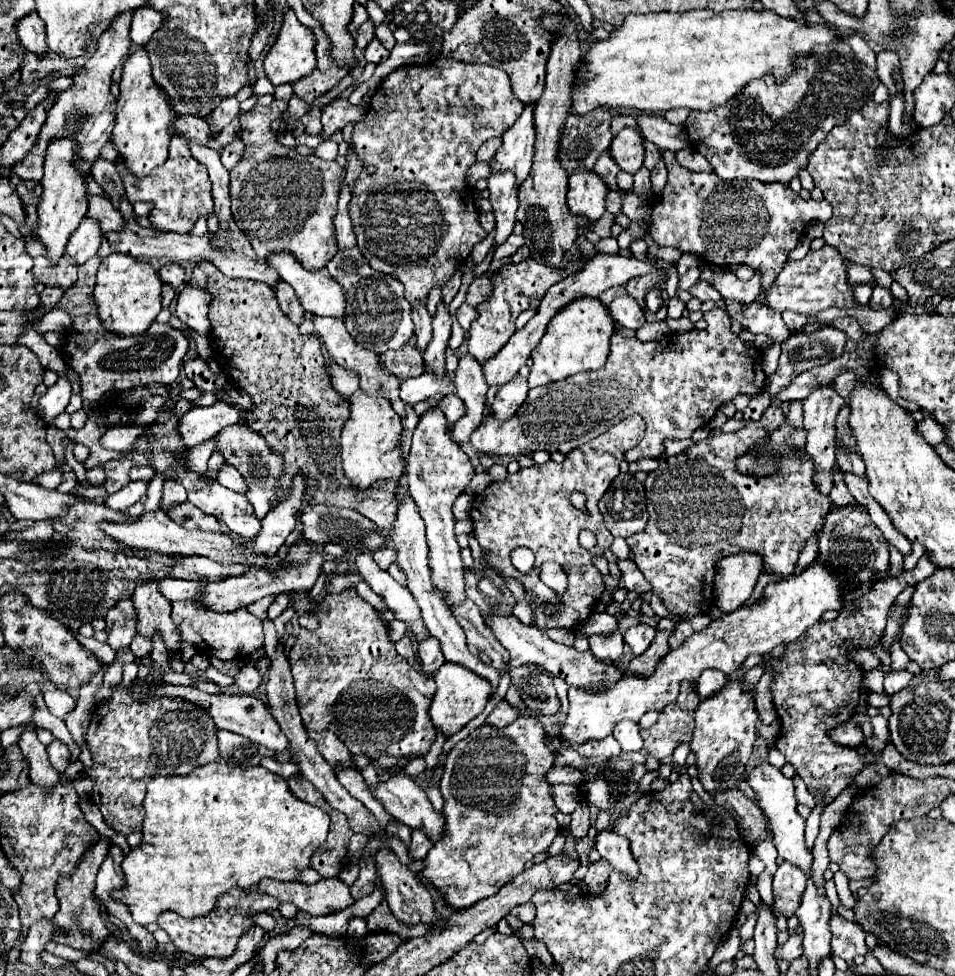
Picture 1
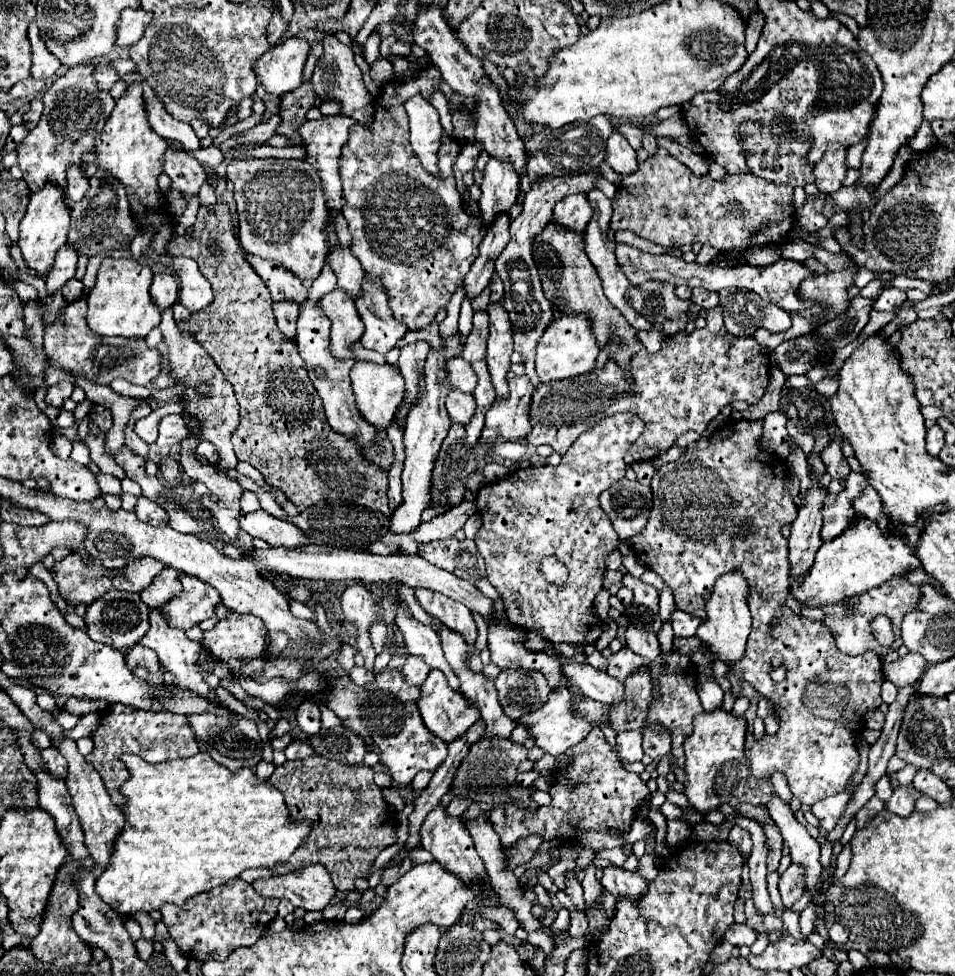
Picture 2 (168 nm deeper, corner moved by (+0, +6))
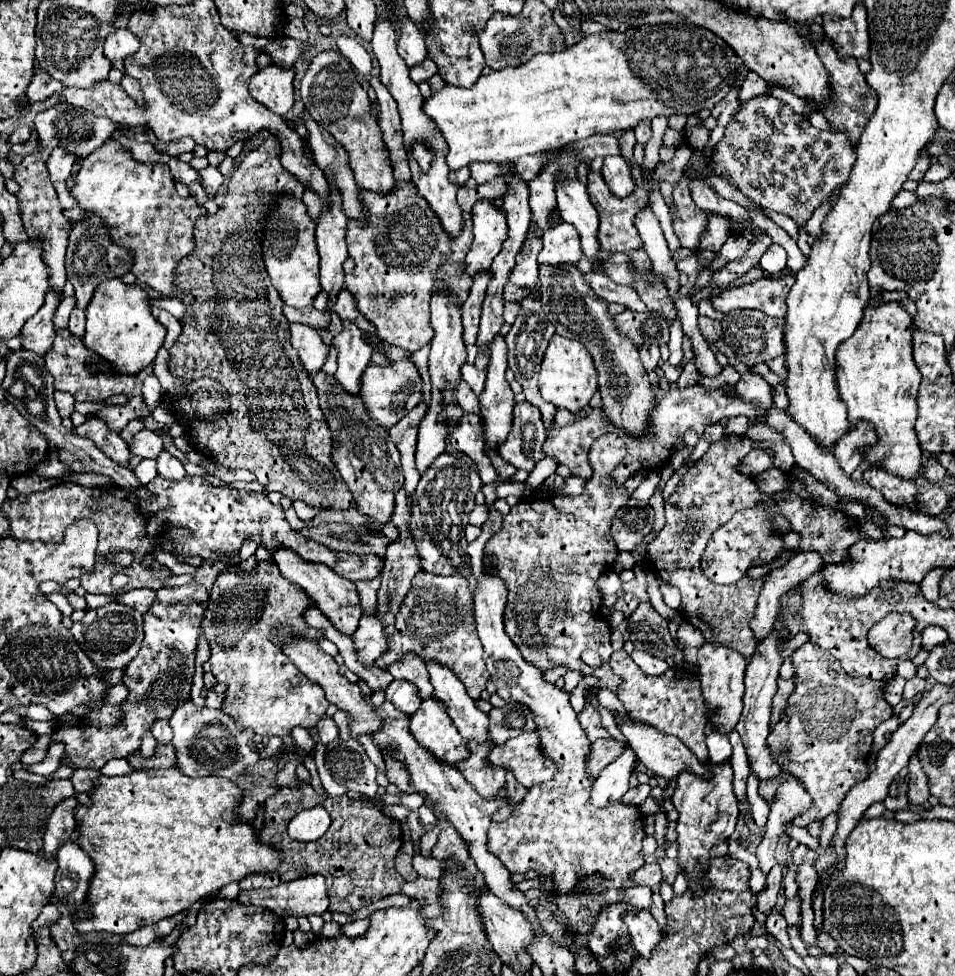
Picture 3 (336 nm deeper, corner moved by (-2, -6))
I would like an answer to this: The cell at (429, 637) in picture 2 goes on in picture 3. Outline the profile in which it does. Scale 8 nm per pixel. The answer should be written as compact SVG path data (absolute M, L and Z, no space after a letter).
M427 660L425 666L431 684L435 688L435 696L447 704L447 710L455 726L459 728L463 740L483 742L483 736L487 736L487 726L489 726L487 714L473 704L473 698L465 692L463 682L447 666L435 660Z

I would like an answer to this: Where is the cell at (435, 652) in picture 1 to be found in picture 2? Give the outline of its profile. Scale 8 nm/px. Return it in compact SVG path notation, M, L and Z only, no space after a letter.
M409 656L407 662L401 666L401 676L411 686L421 686L421 682L425 682L429 672L431 672L429 666L425 666L425 662L421 658L415 658L415 656Z

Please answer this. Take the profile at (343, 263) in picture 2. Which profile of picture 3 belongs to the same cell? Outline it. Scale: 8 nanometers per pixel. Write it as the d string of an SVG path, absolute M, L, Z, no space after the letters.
M343 288L343 290L339 292L337 302L335 302L335 312L337 312L337 316L339 316L341 320L351 320L351 322L355 322L363 332L375 330L375 328L371 326L371 322L357 310L355 298L351 296L351 292L349 292L347 288Z

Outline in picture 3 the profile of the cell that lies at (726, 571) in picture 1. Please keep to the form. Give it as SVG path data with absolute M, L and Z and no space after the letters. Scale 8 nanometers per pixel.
M705 642L697 652L697 664L699 664L699 680L701 680L701 690L703 690L707 708L709 710L719 708L719 712L713 716L711 724L717 726L721 732L729 734L731 728L739 722L741 710L743 710L743 696L745 696L743 678L745 678L747 660L731 646Z

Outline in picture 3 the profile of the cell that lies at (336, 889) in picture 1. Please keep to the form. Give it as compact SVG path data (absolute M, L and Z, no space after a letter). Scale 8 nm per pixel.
M319 874L303 876L287 884L279 884L267 890L241 890L239 900L243 904L263 906L283 916L313 916L323 914L329 908L329 896L325 878Z

